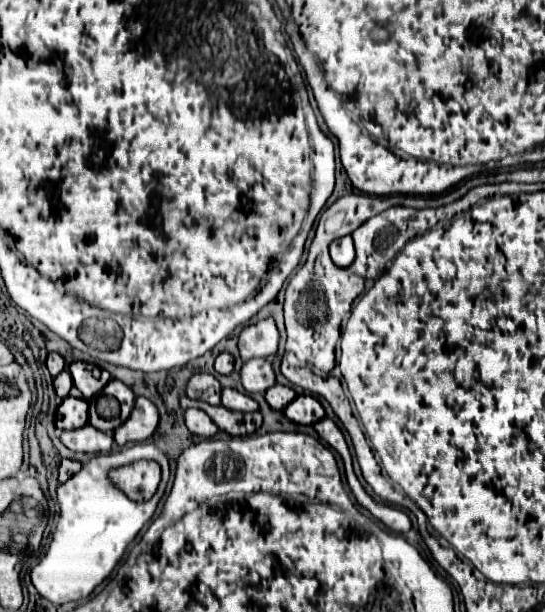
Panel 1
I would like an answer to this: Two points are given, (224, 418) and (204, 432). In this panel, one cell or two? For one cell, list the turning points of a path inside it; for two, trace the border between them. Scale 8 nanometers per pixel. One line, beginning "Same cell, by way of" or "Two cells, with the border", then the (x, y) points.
Two cells, with the border (183, 412), (189, 408), (203, 410), (203, 412), (206, 412), (211, 417), (211, 420), (215, 422), (220, 431)

